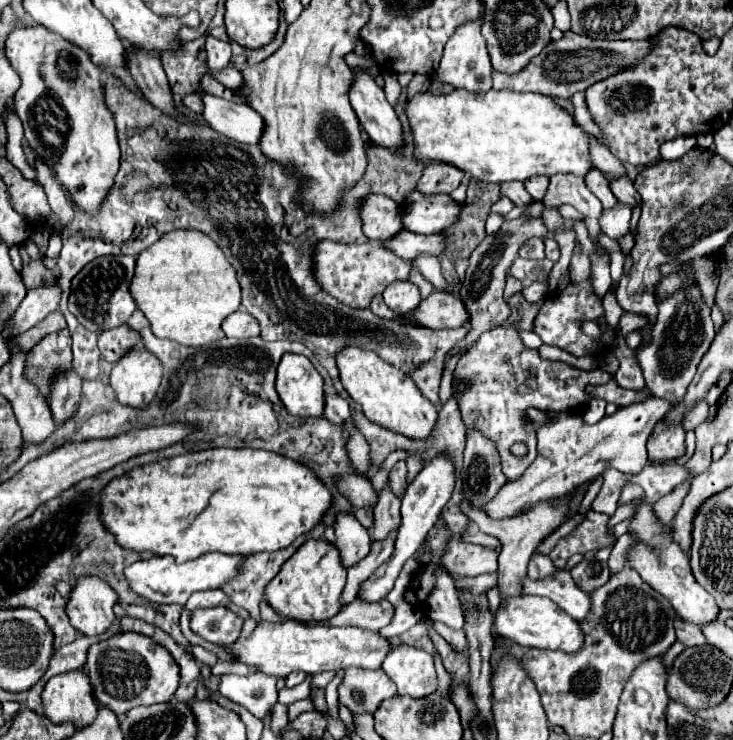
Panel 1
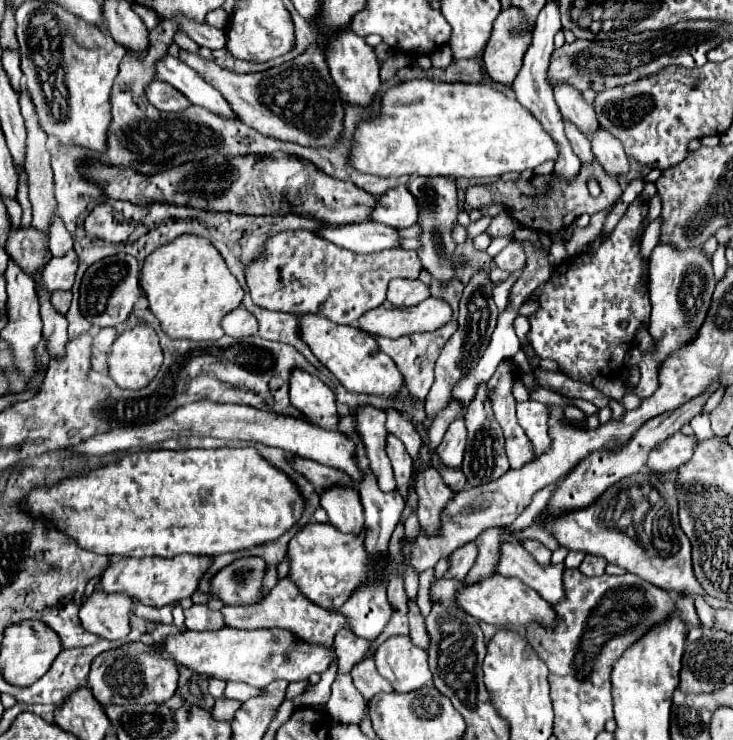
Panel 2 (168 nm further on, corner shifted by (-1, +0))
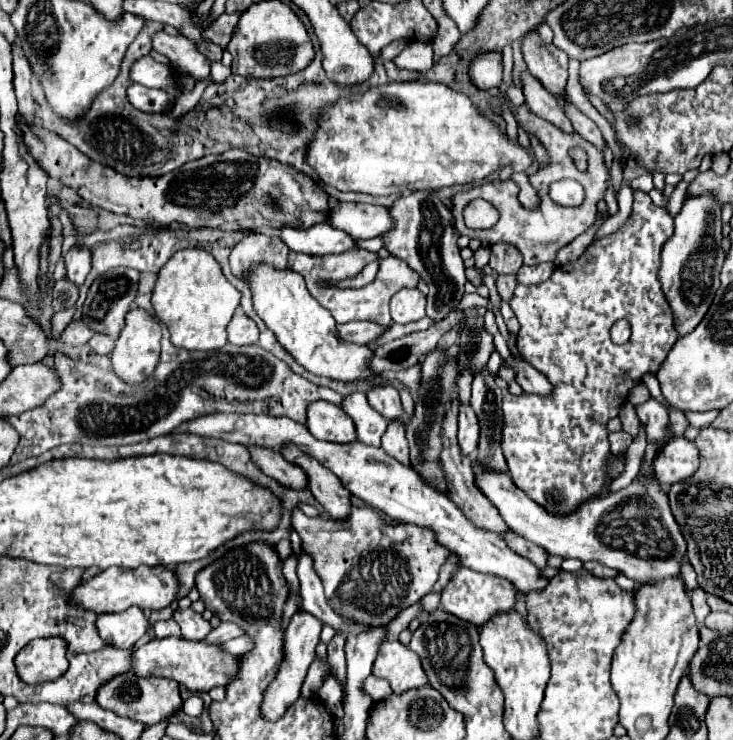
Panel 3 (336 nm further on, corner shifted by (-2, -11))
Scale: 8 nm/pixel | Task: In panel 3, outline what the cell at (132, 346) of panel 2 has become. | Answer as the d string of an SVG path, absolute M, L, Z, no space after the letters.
M132 307L126 315L126 327L122 329L120 337L116 339L114 351L110 355L114 373L126 383L126 385L140 385L144 383L158 365L160 359L160 325L142 309Z

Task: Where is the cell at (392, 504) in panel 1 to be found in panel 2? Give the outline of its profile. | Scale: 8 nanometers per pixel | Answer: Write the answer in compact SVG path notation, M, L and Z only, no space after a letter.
M359 406L355 410L357 418L357 434L365 446L369 464L373 472L377 472L377 484L383 492L395 490L395 478L393 470L385 452L385 440L387 440L387 428L385 428L385 412L375 406Z

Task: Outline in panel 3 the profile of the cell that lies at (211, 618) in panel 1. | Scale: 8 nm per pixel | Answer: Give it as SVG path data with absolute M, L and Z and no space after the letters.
M192 609L174 611L174 621L180 625L184 639L206 639L208 631L212 629L210 621Z

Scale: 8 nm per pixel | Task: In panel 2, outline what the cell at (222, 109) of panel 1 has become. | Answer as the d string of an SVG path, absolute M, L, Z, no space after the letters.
M165 54L155 64L155 76L157 76L157 80L167 82L173 88L177 88L193 104L201 104L203 108L217 112L219 116L235 118L235 114L231 112L225 98L211 84L207 84L201 76L197 76L197 72L193 72L193 68L189 68L179 58Z

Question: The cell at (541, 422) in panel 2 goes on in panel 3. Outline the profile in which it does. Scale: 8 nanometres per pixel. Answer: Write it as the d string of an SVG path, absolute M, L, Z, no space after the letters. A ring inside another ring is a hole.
M634 191L634 209L632 209L632 215L628 217L628 221L624 223L622 229L618 229L616 233L612 233L610 237L604 237L600 241L594 241L576 261L570 261L566 265L560 265L554 269L552 277L544 283L538 283L538 285L518 285L516 291L514 291L514 299L510 301L510 307L512 311L516 313L516 319L520 321L520 331L516 335L516 341L518 341L518 349L520 349L520 355L524 357L524 361L528 361L532 367L536 367L538 371L542 371L550 383L554 385L554 391L550 397L538 397L538 395L520 395L520 397L514 397L514 395L504 395L504 429L502 429L502 449L504 449L504 455L506 455L506 461L508 461L508 471L510 471L510 477L514 479L516 487L520 487L530 499L534 499L538 505L542 505L544 509L552 511L552 513L570 513L574 511L580 503L596 497L602 489L602 483L604 483L604 465L606 465L606 459L610 457L610 445L608 445L608 429L606 429L606 421L616 417L618 411L620 411L620 405L626 401L628 397L628 391L640 383L642 375L652 371L656 373L660 363L666 359L668 351L674 347L676 343L676 331L674 331L674 321L672 321L672 311L666 303L666 297L660 289L660 281L658 281L658 263L660 263L660 249L664 245L664 241L672 235L672 229L674 229L674 221L672 217L668 215L666 209L662 207L656 207L652 203L652 199L648 197L648 193L642 193L642 191ZM618 319L626 319L632 327L632 335L628 339L628 343L624 345L614 345L610 341L610 327L614 321Z

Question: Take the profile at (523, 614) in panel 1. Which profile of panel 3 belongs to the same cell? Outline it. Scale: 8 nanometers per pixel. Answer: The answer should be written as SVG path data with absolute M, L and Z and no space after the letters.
M460 567L460 571L456 575L452 575L450 583L444 587L440 603L448 613L452 613L452 615L480 627L480 625L488 623L490 617L514 609L516 589L506 579L498 579L494 575L482 575L482 573L470 571L468 567Z

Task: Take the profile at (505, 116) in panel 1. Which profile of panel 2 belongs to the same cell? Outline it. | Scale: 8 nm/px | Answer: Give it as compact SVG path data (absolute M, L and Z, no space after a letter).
M413 78L391 86L381 96L381 110L367 120L359 120L349 150L349 166L379 178L399 176L445 176L445 178L499 178L505 172L537 168L545 160L555 160L557 148L547 132L525 112L515 98L485 84L439 82Z

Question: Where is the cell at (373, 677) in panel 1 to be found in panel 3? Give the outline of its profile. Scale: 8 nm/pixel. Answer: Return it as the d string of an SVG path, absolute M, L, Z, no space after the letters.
M370 675L370 677L366 679L364 689L366 689L366 693L368 693L374 701L380 701L380 699L386 699L388 695L392 695L390 685L388 685L384 679L378 679L378 677L374 677L374 675Z

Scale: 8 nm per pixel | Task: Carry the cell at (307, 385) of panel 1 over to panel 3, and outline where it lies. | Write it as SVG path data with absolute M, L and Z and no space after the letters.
M318 401L310 403L306 409L306 427L316 439L334 441L334 443L352 443L356 441L356 431L352 419L338 405Z

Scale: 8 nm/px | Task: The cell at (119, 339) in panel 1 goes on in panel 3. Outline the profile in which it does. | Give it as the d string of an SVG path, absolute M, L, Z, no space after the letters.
M96 333L96 335L88 341L88 345L90 345L98 355L110 355L112 349L114 349L114 339L110 339L108 335Z

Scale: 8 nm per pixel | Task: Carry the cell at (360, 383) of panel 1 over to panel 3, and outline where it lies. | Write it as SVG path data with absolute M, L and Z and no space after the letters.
M260 265L252 271L248 285L258 317L266 323L268 329L274 331L278 343L306 371L344 383L374 377L374 373L370 371L370 359L374 357L374 351L364 345L354 345L338 339L334 317L308 295L302 275L294 271L280 271L268 265Z

